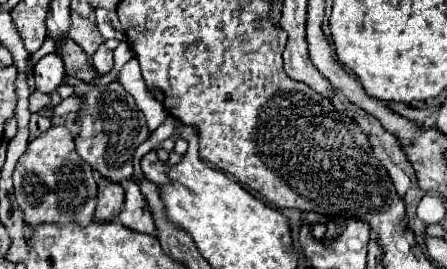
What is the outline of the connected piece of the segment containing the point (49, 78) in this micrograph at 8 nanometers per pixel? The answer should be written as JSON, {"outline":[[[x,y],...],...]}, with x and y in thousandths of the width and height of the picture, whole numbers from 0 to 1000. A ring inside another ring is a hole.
{"outline":[[[103,201],[76,245],[76,297],[89,342],[125,335],[143,297],[143,238],[130,201]]]}

